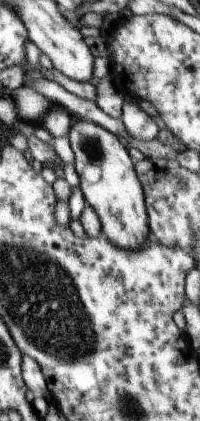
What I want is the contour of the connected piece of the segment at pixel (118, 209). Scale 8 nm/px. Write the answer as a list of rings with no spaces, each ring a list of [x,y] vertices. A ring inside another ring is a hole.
[[[83,118],[73,119],[68,135],[75,156],[75,169],[80,178],[78,188],[86,204],[98,214],[103,235],[118,248],[130,252],[138,250],[152,234],[142,185],[128,149],[116,135]]]

